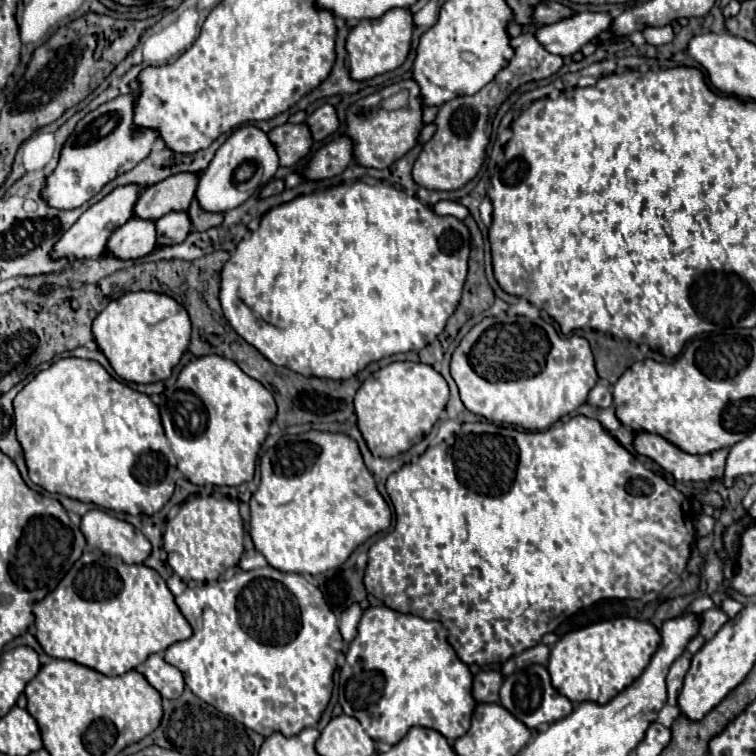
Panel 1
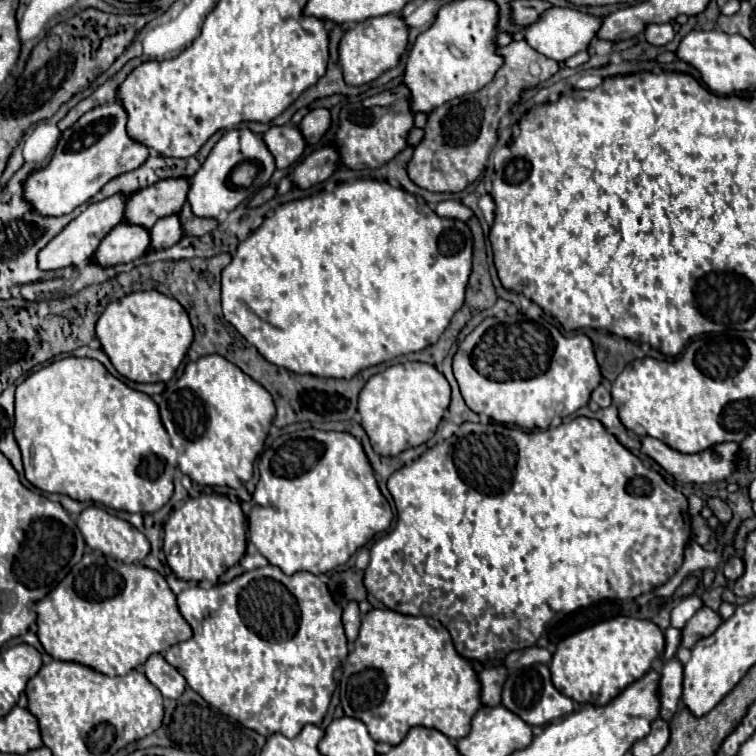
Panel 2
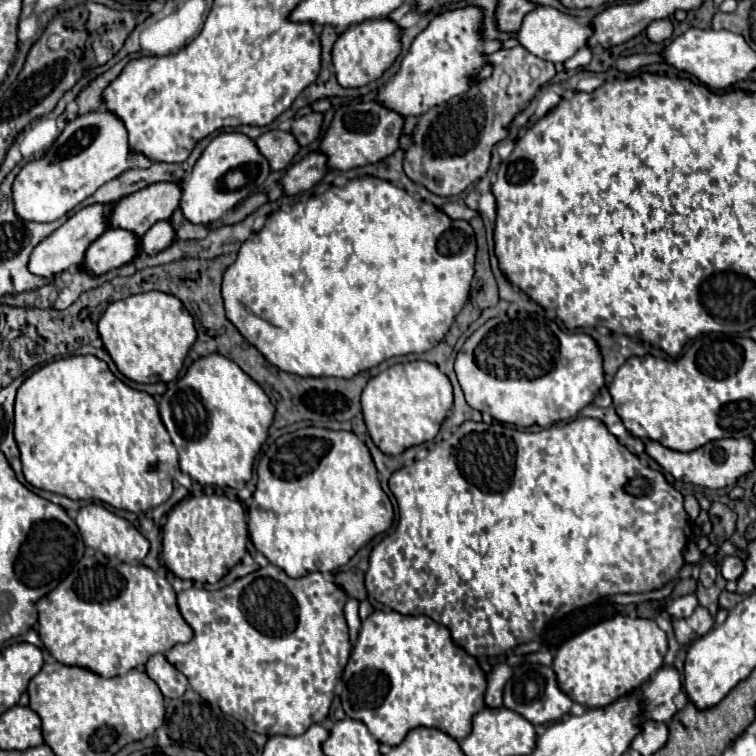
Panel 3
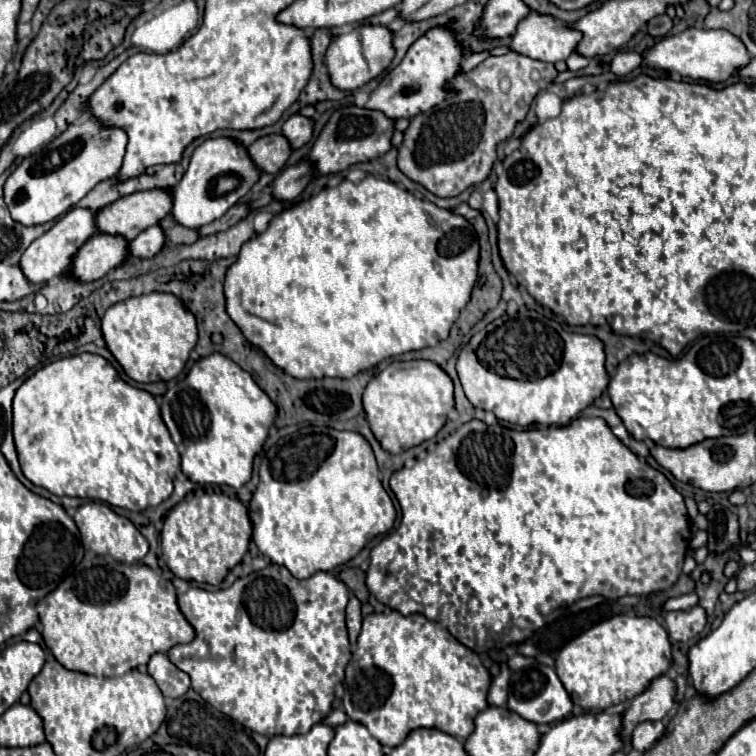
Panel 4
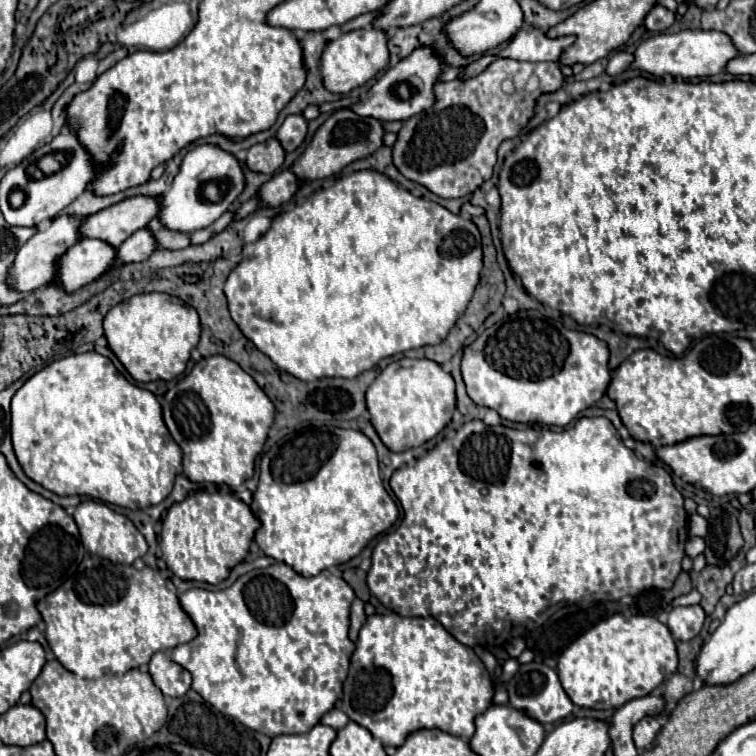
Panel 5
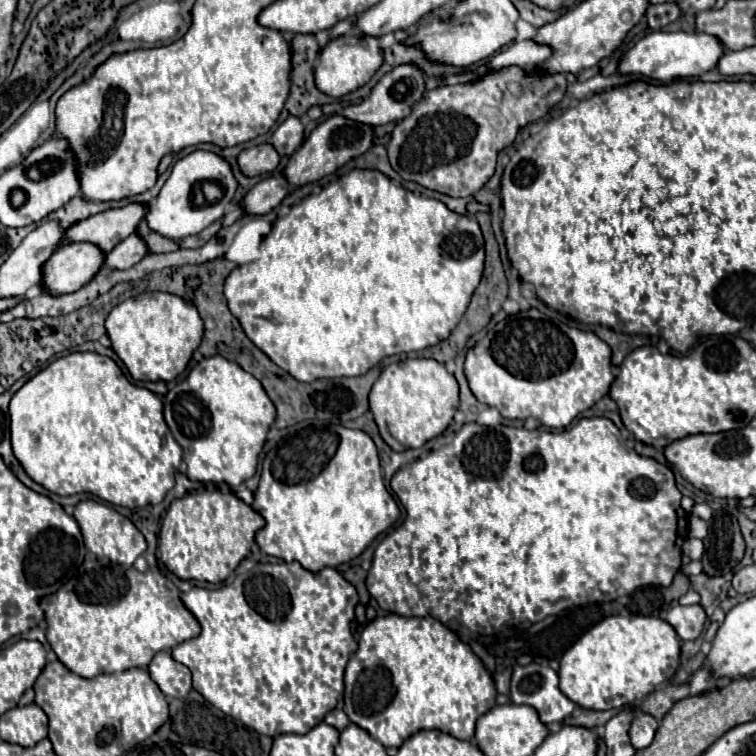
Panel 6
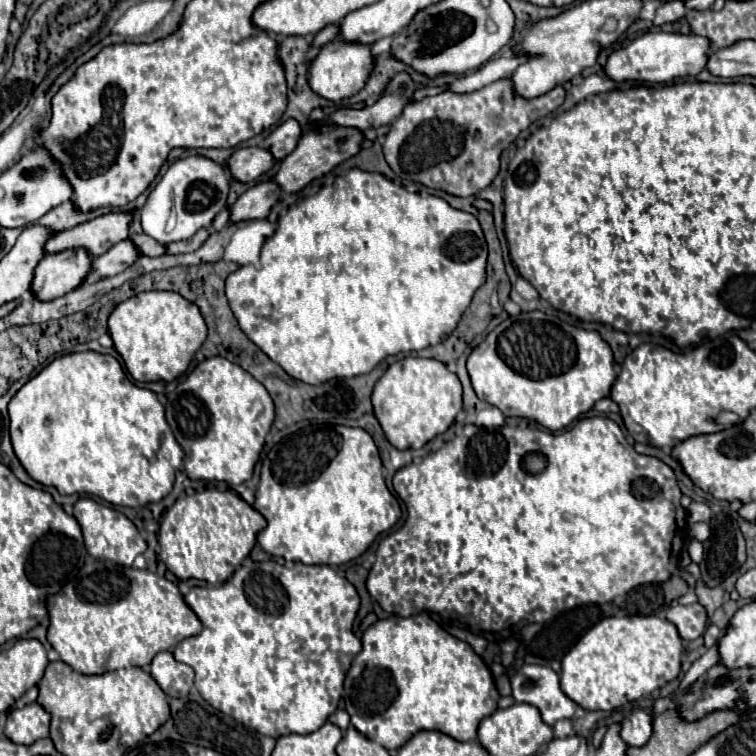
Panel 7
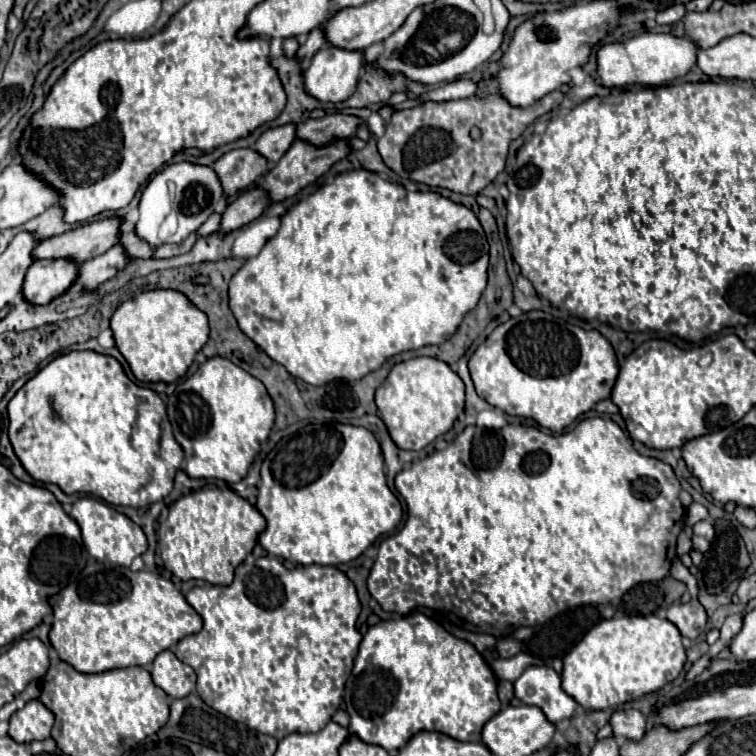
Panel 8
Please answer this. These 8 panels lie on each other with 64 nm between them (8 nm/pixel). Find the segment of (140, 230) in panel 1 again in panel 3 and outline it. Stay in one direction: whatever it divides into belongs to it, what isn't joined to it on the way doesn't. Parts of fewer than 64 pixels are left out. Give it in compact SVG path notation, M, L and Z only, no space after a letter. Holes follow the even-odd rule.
M108 228L86 250L82 268L92 276L102 276L128 264L138 254L138 238L132 232Z

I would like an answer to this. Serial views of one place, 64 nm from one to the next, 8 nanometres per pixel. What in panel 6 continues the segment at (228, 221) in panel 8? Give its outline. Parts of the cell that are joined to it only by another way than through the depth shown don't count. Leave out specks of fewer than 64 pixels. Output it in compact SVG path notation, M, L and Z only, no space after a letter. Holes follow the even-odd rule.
M270 176L260 180L240 202L244 214L248 216L262 216L268 214L270 210L274 210L284 196L288 194L290 184L286 182L284 176Z

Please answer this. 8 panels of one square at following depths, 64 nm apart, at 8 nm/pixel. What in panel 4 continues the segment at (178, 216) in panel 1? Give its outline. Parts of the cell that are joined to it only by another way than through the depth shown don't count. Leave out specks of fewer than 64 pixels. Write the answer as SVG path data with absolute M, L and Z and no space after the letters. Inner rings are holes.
M150 226L144 232L140 232L134 240L128 242L128 256L134 258L152 258L160 248L164 246L166 238L160 226Z

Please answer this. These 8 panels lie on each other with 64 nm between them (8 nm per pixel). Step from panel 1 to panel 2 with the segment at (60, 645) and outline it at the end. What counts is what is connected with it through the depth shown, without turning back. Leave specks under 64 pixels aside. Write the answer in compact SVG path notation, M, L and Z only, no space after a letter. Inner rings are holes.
M98 550L86 552L72 572L68 572L68 576L36 604L36 612L38 638L52 658L78 662L106 676L124 676L144 664L150 654L166 652L170 646L192 638L192 628L182 618L176 596L162 574L142 564L124 564L116 558L108 558Z

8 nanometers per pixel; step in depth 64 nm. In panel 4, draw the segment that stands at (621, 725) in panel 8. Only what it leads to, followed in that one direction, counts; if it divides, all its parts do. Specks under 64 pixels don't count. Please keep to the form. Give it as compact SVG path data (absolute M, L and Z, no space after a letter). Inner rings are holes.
M648 720L648 722L640 722L634 728L632 734L632 746L638 752L646 752L650 746L654 746L654 742L664 734L664 724L660 720Z

